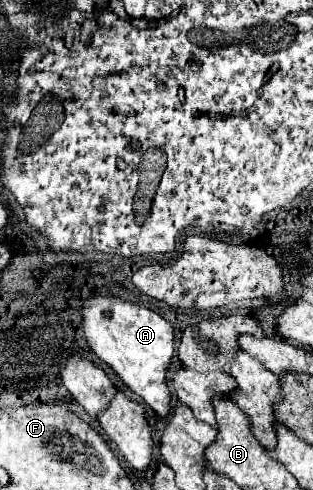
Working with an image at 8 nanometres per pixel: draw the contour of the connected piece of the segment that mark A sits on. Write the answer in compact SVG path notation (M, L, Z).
M89 295L83 299L81 323L91 351L103 363L107 363L123 379L123 383L135 395L139 395L159 417L167 417L171 409L171 393L167 387L165 371L175 349L171 323L139 303L101 295Z

